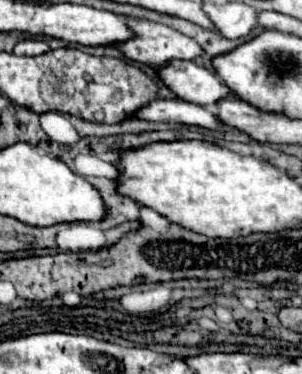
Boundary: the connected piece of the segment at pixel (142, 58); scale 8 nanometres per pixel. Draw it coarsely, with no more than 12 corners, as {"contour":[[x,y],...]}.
{"contour":[[126,20],[136,40],[120,50],[164,68],[204,54],[196,40],[150,20]]}

